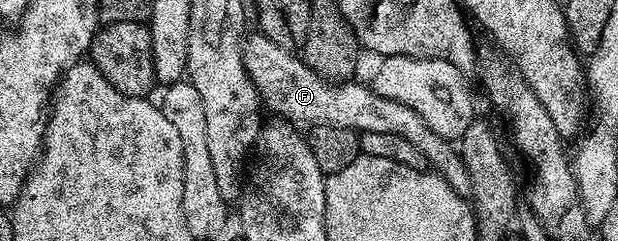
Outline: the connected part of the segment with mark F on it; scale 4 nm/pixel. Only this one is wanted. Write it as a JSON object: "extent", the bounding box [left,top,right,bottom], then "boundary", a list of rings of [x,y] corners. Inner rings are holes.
{"extent":[244,32,472,199],"boundary":[[[259,32],[249,33],[244,46],[244,67],[260,94],[261,103],[273,110],[272,114],[293,124],[308,122],[309,127],[333,126],[343,130],[366,132],[390,132],[410,140],[422,156],[426,156],[429,167],[458,192],[458,196],[467,199],[472,192],[470,172],[464,163],[459,149],[449,139],[430,132],[430,128],[412,106],[398,100],[386,100],[378,96],[371,85],[364,85],[355,80],[330,82],[318,72],[314,72],[304,63],[299,53],[278,48],[270,39]]]}

